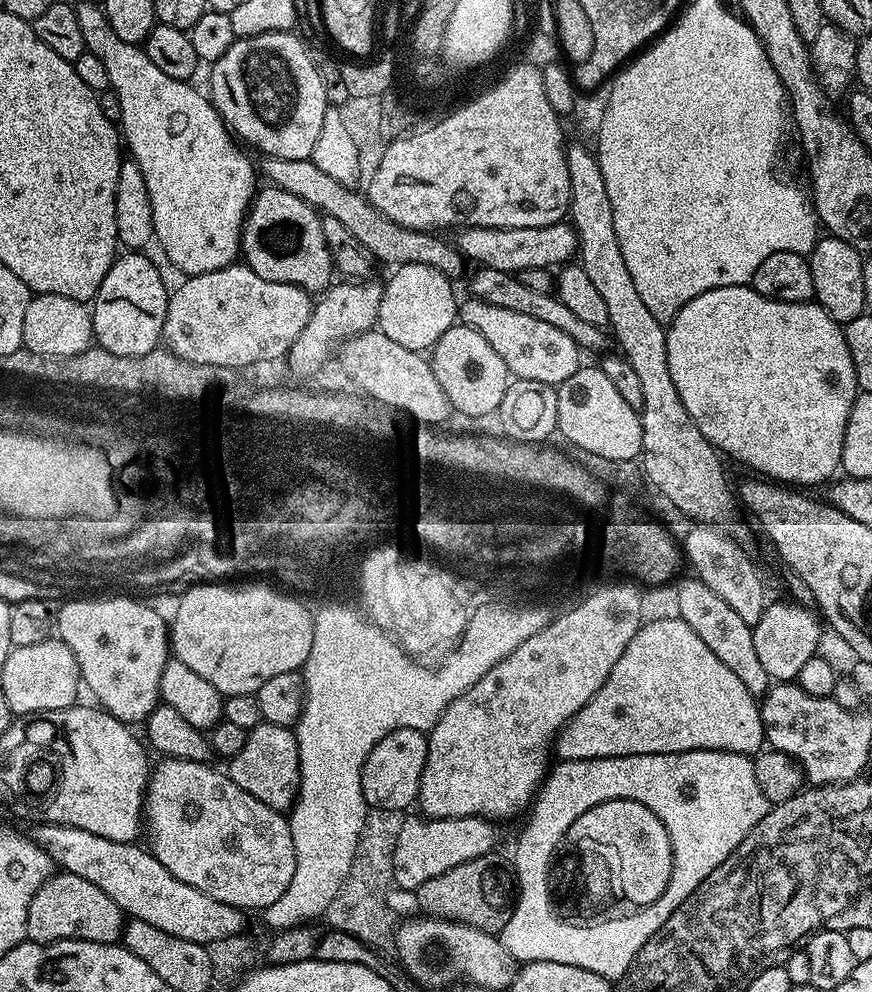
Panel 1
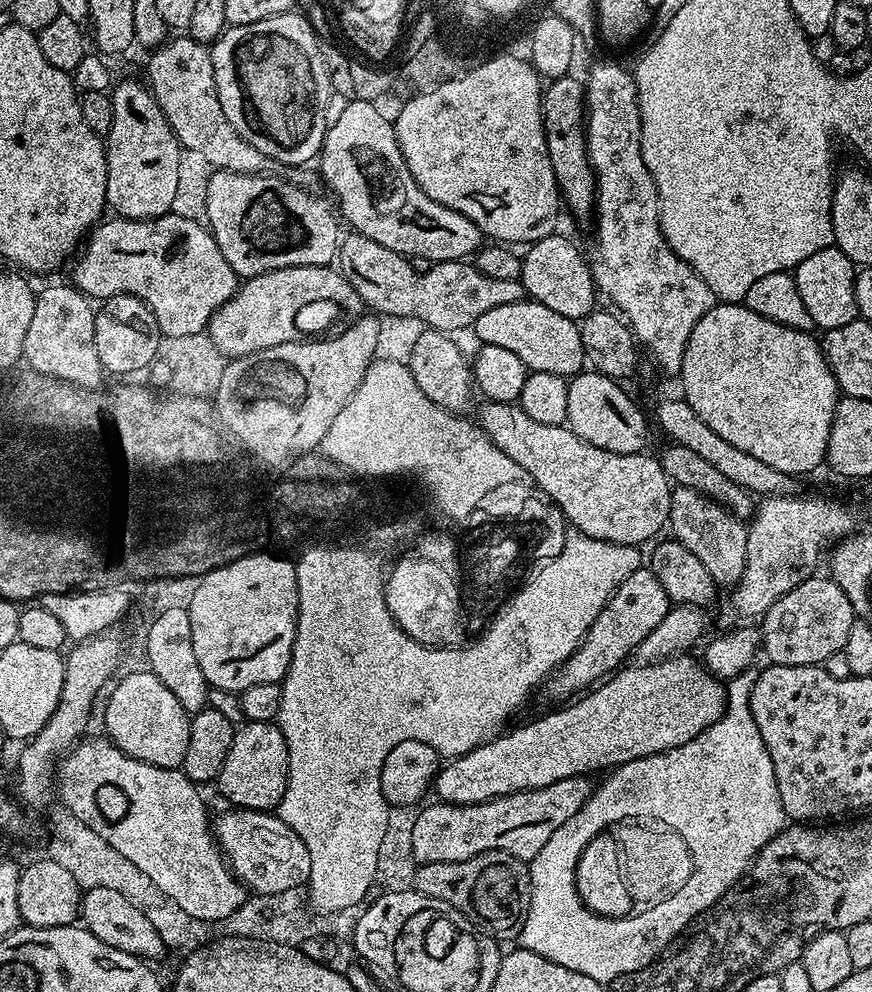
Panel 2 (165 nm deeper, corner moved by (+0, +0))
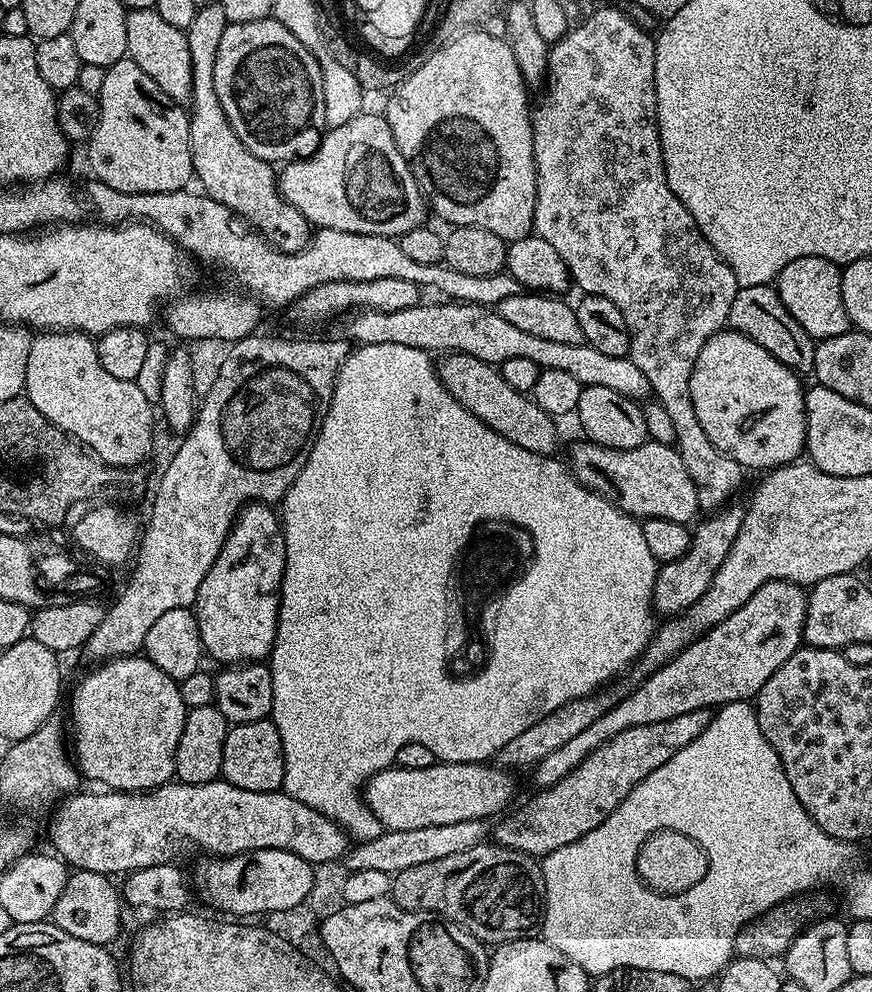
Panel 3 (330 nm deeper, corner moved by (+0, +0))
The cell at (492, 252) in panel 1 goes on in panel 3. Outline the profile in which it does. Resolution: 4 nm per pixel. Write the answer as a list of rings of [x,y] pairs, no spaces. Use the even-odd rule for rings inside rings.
[[[361,111],[349,116],[348,121],[337,128],[328,128],[320,140],[320,148],[312,156],[293,160],[279,169],[280,192],[302,215],[309,225],[346,230],[350,234],[378,234],[398,238],[425,223],[426,201],[416,175],[410,170],[406,158],[398,150],[388,125],[387,115]]]

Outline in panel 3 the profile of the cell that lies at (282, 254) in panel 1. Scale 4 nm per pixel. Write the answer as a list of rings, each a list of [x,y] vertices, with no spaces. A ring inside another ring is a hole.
[[[214,2],[197,9],[194,21],[186,29],[192,79],[192,98],[188,112],[192,170],[198,184],[200,180],[199,187],[203,195],[222,202],[222,206],[230,209],[253,232],[259,232],[271,248],[282,252],[301,252],[310,239],[308,219],[280,192],[273,165],[250,154],[242,138],[234,134],[226,118],[226,110],[222,110],[222,102],[218,102],[218,90],[214,86],[214,64],[217,62],[222,34],[228,25],[222,6]]]

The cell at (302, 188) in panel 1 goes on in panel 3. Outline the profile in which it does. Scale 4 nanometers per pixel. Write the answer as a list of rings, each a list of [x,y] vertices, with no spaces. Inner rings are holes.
[[[134,8],[126,18],[127,59],[133,60],[138,70],[146,70],[154,82],[176,104],[187,105],[192,98],[190,78],[190,49],[187,46],[187,31],[178,26],[169,26],[155,8]]]

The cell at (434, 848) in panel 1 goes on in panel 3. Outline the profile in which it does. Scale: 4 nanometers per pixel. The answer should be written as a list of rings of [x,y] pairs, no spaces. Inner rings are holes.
[[[707,708],[690,710],[690,714],[678,714],[678,718],[670,718],[666,722],[634,726],[630,730],[622,730],[622,734],[614,734],[610,742],[591,752],[582,766],[566,774],[566,778],[554,786],[537,791],[537,796],[513,816],[505,815],[499,821],[501,824],[495,825],[495,843],[501,848],[512,848],[533,858],[543,858],[570,842],[578,842],[578,838],[602,826],[602,822],[614,814],[614,810],[628,797],[630,790],[638,786],[638,782],[654,774],[658,766],[670,762],[670,758],[674,758],[682,746],[690,746],[698,734],[708,729],[712,718],[713,713]]]

